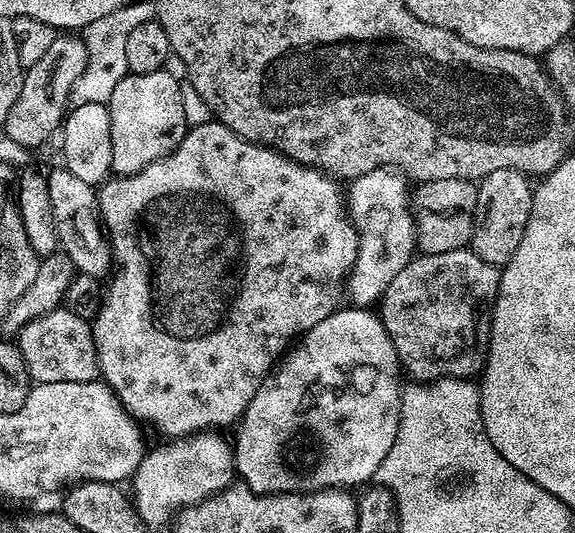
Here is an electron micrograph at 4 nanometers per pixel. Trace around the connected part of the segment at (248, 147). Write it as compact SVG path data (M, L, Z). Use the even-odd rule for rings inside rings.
M208 121L191 127L187 136L177 145L177 149L166 158L159 159L136 175L112 178L98 188L99 211L107 207L107 215L111 215L111 207L131 207L135 215L143 215L143 231L147 231L147 239L143 239L143 243L147 243L147 251L156 255L156 262L160 263L159 327L167 327L167 331L171 331L171 335L179 339L179 351L175 351L171 359L143 359L143 363L139 363L139 367L131 367L131 371L123 371L123 367L107 367L107 374L103 379L133 417L143 417L159 425L164 433L169 435L167 437L190 436L206 429L225 429L223 427L229 426L230 423L231 426L238 424L249 401L253 401L257 389L276 366L280 356L288 350L289 344L298 340L309 329L313 329L317 321L332 313L336 306L335 286L338 283L340 286L341 280L355 263L359 252L359 236L351 226L350 218L335 212L335 197L338 193L340 196L341 191L334 186L338 187L322 171L302 167L299 163L284 159L268 147L246 143L223 123Z

